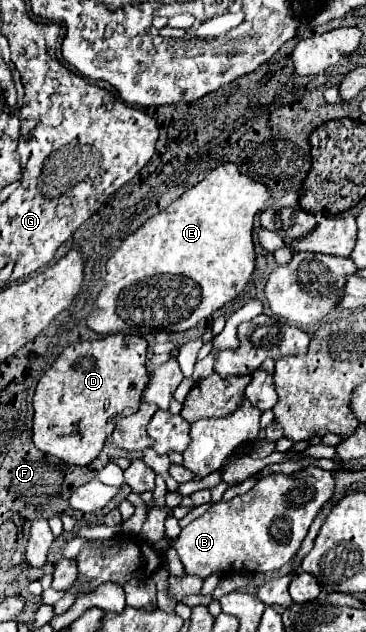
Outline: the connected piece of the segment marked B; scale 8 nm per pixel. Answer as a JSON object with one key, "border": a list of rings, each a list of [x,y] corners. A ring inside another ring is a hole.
{"border":[[[307,465],[305,469],[291,475],[275,473],[275,475],[261,477],[251,491],[247,491],[245,495],[233,497],[231,501],[221,501],[211,505],[207,513],[191,521],[181,531],[179,539],[175,541],[175,549],[185,567],[185,573],[207,579],[209,575],[233,573],[235,569],[249,571],[249,573],[267,573],[283,567],[283,563],[287,563],[297,553],[315,515],[333,497],[333,491],[335,491],[333,473],[323,471],[317,465]]]}

